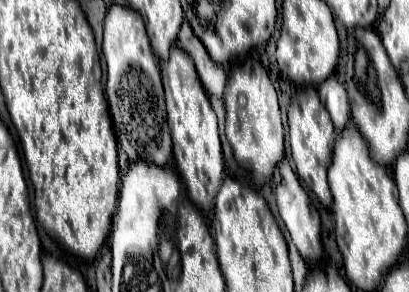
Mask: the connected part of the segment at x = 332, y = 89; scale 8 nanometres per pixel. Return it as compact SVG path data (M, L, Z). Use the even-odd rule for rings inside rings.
M330 77L322 85L318 85L318 93L320 93L320 99L326 105L330 117L332 117L332 123L334 123L336 131L340 131L350 117L346 87L336 77Z

